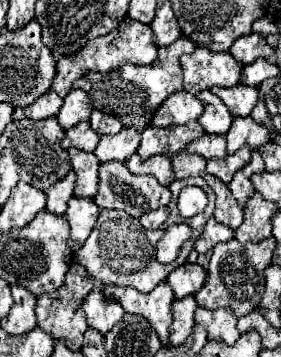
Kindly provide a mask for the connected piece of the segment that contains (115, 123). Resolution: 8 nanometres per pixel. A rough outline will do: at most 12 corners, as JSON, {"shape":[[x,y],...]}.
{"shape":[[100,110],[92,112],[90,122],[100,136],[116,134],[122,122]]}

